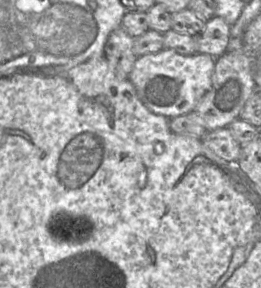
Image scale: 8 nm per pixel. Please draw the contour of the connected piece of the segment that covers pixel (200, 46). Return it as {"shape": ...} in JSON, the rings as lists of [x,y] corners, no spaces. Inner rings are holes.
{"shape":[[[214,16],[206,22],[199,34],[192,36],[196,43],[196,53],[218,58],[227,52],[231,26],[222,17]]]}

